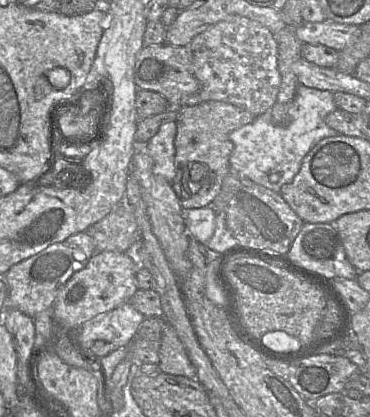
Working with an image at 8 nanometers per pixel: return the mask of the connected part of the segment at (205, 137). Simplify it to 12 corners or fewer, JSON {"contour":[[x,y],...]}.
{"contour":[[207,101],[178,109],[172,188],[212,205],[230,172],[230,134],[256,116]]}

